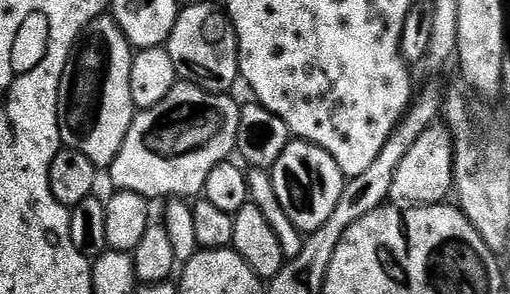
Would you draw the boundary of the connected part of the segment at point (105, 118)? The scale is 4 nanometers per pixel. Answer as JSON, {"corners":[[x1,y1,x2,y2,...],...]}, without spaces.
{"corners":[[103,16,90,23,68,70,68,85,64,90,62,140,69,149,84,152,88,160,99,168,108,168,122,150,128,132,134,124,136,107,132,100,132,66,136,50,124,36,120,24,113,17]]}

